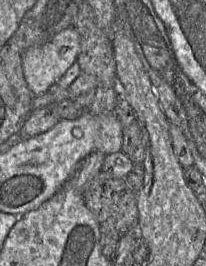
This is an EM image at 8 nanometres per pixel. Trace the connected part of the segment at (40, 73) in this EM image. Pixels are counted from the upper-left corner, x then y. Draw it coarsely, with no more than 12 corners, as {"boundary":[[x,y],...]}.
{"boundary":[[71,26],[22,52],[34,97],[77,61],[79,32]]}

